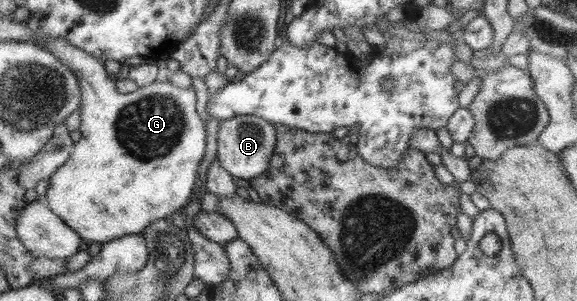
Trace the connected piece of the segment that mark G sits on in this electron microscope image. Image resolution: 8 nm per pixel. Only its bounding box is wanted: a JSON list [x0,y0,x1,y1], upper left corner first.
[43,39,206,245]

